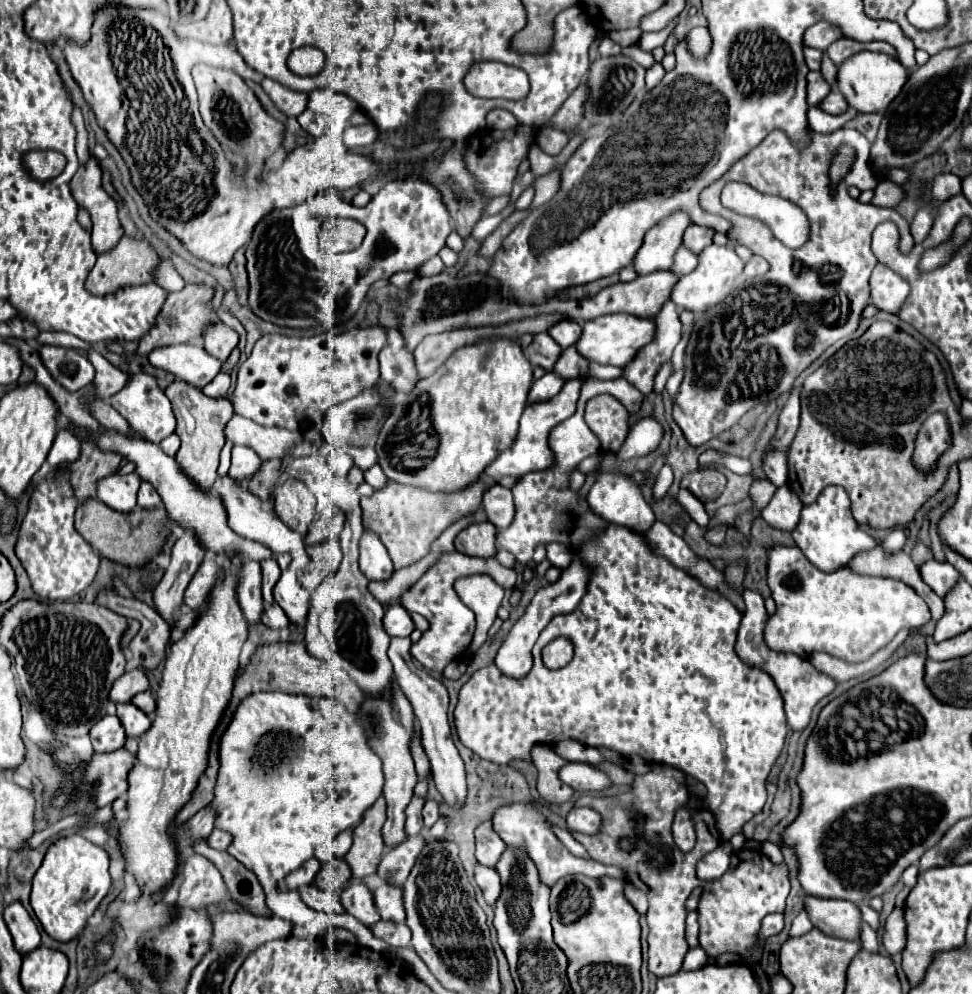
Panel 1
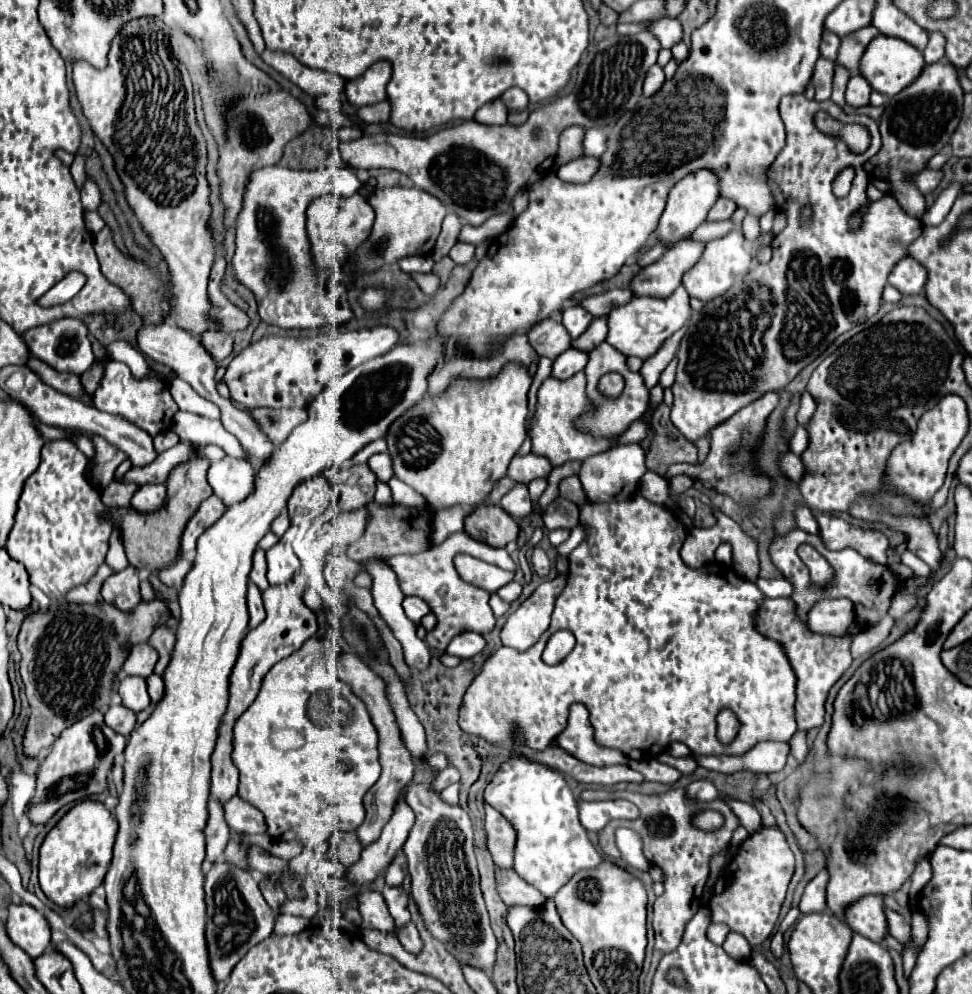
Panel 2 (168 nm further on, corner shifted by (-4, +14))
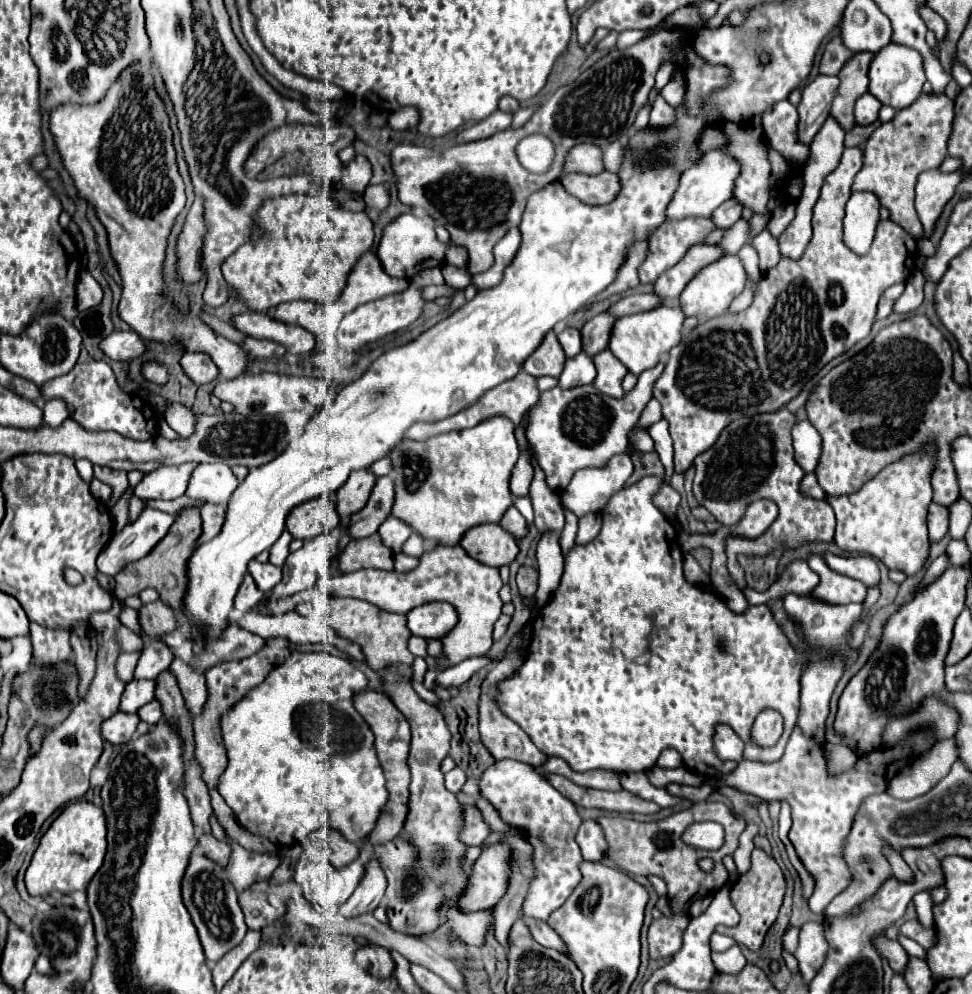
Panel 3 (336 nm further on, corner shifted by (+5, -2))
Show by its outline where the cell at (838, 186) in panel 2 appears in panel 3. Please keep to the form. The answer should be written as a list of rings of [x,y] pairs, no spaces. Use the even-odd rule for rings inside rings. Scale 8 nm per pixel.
[[[923,94],[915,104],[897,112],[891,122],[881,124],[865,144],[863,168],[855,176],[853,192],[869,190],[875,192],[891,212],[891,220],[901,224],[913,238],[923,234],[921,220],[915,212],[915,182],[925,170],[939,168],[947,156],[947,142],[953,132],[953,100],[937,94]]]

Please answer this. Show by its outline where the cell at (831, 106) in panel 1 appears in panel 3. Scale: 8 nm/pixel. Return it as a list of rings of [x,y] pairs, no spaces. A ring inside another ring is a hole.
[[[869,92],[865,96],[861,96],[857,100],[857,104],[855,104],[855,120],[857,120],[857,124],[861,124],[861,126],[873,124],[879,118],[879,108],[881,106],[883,104],[875,96],[871,96]]]

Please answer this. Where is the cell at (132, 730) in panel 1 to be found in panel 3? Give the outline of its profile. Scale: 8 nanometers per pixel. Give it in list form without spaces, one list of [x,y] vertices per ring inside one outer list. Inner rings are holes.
[[[133,680],[125,686],[121,698],[121,710],[133,714],[153,698],[155,698],[155,680]]]

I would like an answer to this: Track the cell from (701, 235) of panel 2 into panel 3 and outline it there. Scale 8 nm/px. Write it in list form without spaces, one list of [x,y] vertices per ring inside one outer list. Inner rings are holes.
[[[739,220],[733,228],[729,228],[729,230],[725,232],[725,236],[723,236],[723,240],[719,242],[719,246],[721,246],[721,248],[727,248],[727,252],[731,252],[731,254],[737,254],[737,252],[741,250],[741,246],[751,238],[749,232],[751,232],[749,222],[747,222],[747,220]]]

